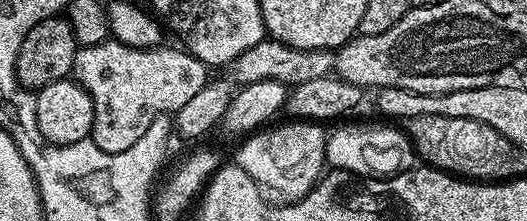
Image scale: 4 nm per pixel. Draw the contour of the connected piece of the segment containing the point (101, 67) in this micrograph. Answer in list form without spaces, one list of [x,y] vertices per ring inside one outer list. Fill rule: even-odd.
[[[113,38],[96,46],[79,47],[73,79],[92,98],[92,130],[89,139],[105,152],[128,150],[156,118],[176,114],[208,83],[207,65],[181,47],[133,48]]]

